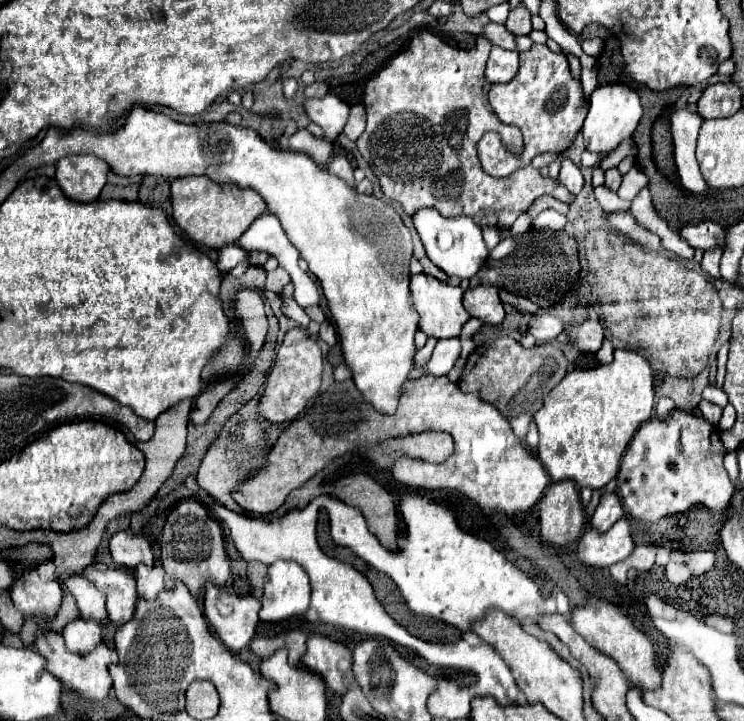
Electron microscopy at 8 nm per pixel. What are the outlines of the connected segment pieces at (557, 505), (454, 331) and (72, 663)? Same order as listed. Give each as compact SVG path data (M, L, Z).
M573 481L551 483L539 501L541 539L553 547L573 543L585 527L585 511Z
M425 273L411 275L409 287L411 287L415 311L419 313L419 329L425 335L437 337L437 339L449 339L449 337L457 337L461 333L461 325L469 319L469 315L463 309L463 303L461 303L463 291L459 287L447 285L443 281L437 281L435 277L425 275Z
M39 631L35 647L47 659L49 673L53 673L57 679L61 679L63 685L77 691L79 697L83 697L83 699L87 699L91 703L101 703L111 695L113 685L111 685L111 677L109 677L107 669L109 669L111 663L117 663L117 653L113 649L109 649L109 647L105 647L101 643L101 645L97 645L95 651L91 651L87 655L77 655L77 653L67 651L65 643L63 643L63 637L53 633L53 631L47 631L47 633Z

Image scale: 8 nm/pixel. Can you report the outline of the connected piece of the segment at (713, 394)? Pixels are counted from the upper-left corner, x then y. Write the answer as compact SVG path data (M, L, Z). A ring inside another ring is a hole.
M709 385L707 389L703 389L703 399L711 401L713 405L719 405L719 407L727 405L727 395L723 393L723 389L719 389L715 385Z

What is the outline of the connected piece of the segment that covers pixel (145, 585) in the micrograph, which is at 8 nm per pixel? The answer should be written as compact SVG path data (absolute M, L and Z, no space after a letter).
M139 565L135 569L135 581L137 581L137 593L141 599L153 601L157 599L157 593L165 591L163 585L163 567L147 567L147 565Z

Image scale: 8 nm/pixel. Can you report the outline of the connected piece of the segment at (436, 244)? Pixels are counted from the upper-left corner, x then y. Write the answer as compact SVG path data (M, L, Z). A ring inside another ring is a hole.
M421 209L413 215L413 225L423 241L423 247L427 251L427 257L443 269L449 277L459 277L459 279L471 279L485 259L489 257L489 251L483 243L481 237L481 227L469 221L469 217L453 217L445 219L437 213L437 209Z

